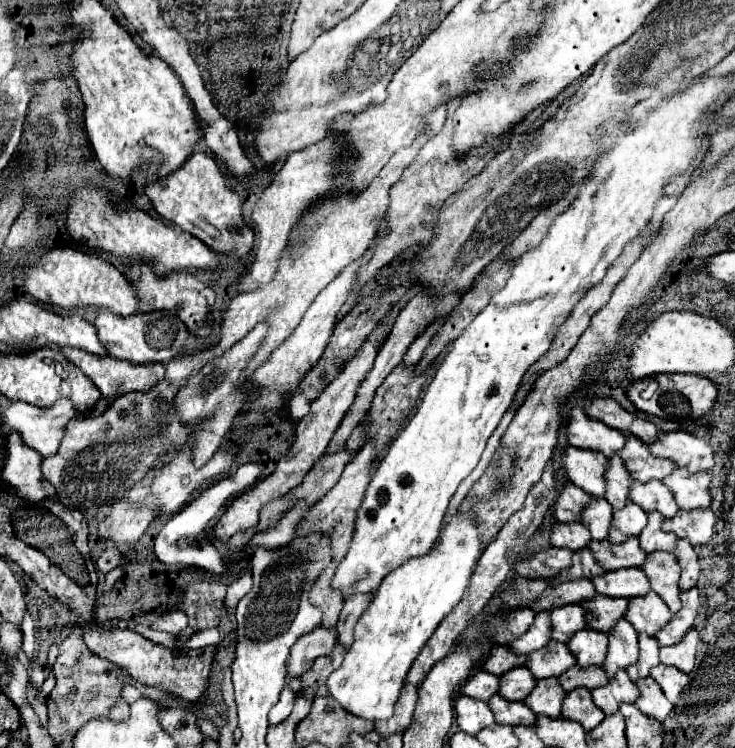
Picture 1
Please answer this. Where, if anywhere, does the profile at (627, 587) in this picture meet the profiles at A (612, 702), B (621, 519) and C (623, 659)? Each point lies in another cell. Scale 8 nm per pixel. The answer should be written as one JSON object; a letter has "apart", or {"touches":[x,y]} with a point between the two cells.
{"A":"apart","B":"apart","C":"apart"}

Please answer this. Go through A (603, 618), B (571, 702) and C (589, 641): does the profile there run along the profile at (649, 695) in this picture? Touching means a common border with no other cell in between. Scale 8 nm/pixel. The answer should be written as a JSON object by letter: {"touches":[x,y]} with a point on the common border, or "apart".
{"A":"apart","B":"apart","C":"apart"}

